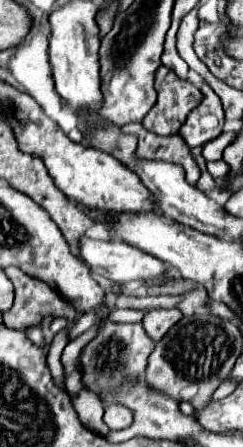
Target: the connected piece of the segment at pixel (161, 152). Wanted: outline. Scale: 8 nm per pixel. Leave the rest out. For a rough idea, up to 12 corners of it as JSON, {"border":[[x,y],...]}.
{"border":[[142,123],[124,133],[138,135],[138,157],[176,163],[196,185],[200,169],[180,135],[156,135]]}

